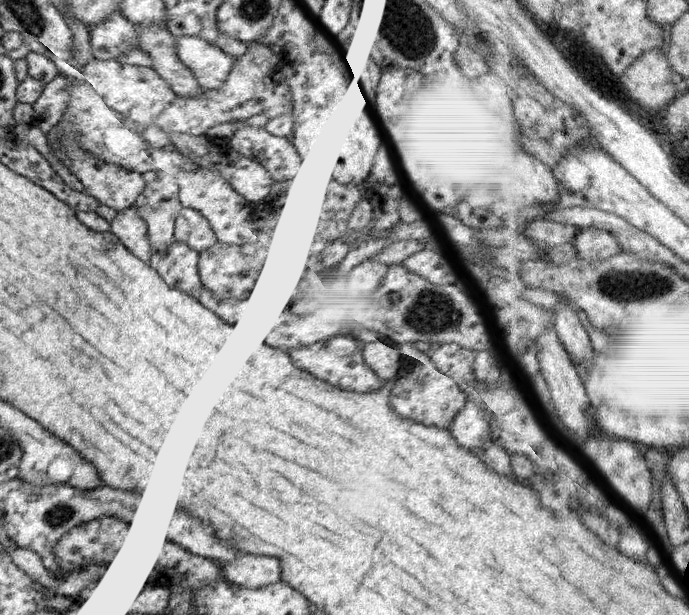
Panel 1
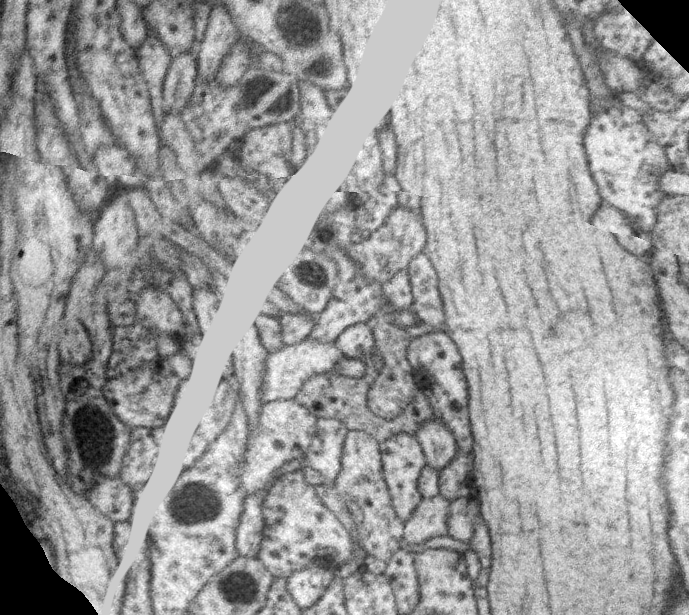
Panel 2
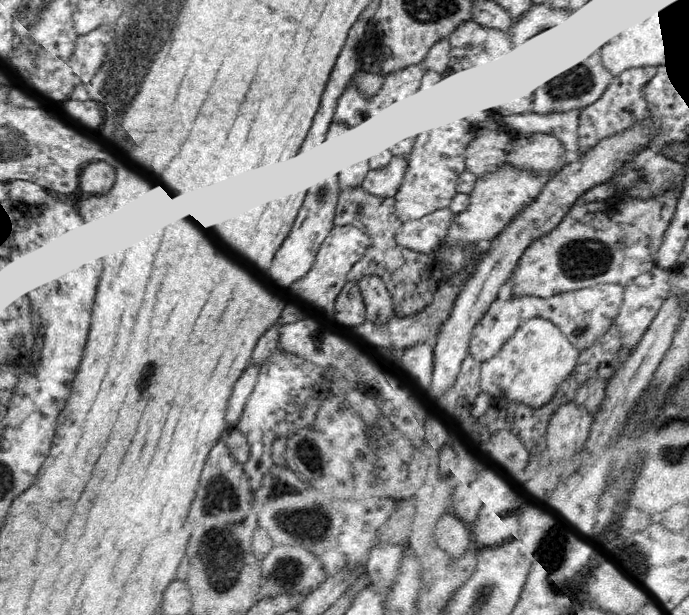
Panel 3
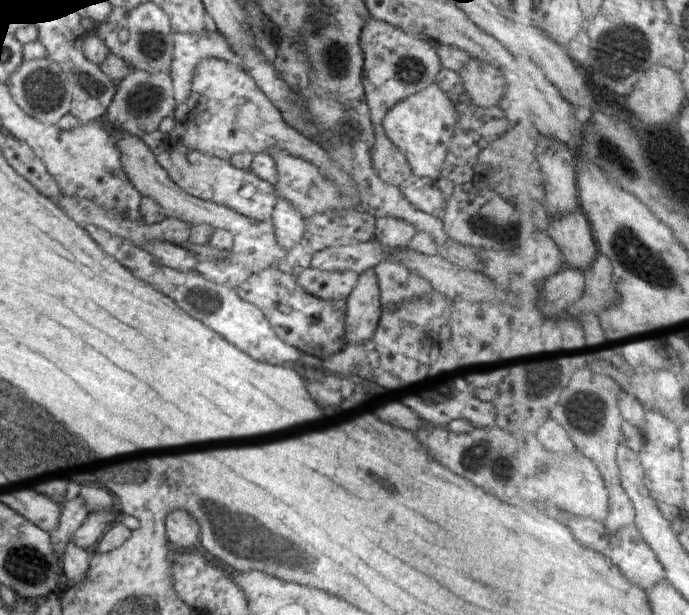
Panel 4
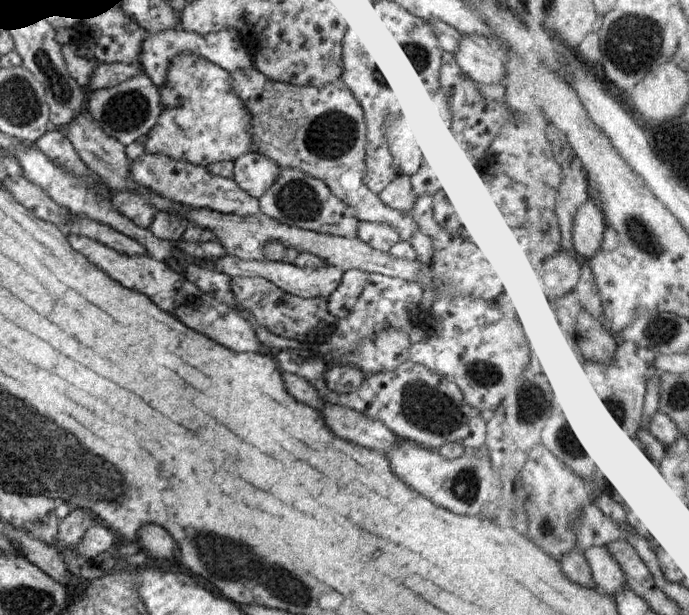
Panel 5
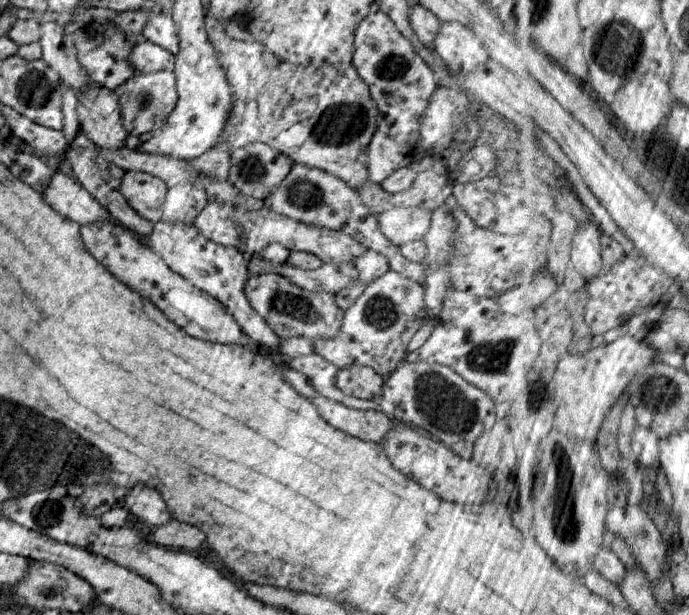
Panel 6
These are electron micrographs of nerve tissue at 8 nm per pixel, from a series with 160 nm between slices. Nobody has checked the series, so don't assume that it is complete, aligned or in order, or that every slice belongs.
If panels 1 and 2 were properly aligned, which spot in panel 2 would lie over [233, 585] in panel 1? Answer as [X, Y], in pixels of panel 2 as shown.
[627, 222]

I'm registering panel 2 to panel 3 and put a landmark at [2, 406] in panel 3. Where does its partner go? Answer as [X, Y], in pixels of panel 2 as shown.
[613, 38]

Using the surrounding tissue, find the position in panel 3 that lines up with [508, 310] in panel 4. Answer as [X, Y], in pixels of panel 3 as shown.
[407, 470]

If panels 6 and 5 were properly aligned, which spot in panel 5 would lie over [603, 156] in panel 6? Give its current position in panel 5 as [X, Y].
[610, 149]

